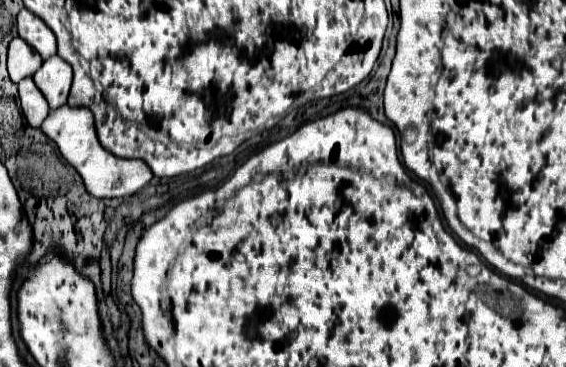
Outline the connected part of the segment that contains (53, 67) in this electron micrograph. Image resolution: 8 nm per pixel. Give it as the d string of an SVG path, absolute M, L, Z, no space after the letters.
M59 55L49 57L41 69L33 75L35 85L45 95L51 109L59 109L67 103L67 95L71 89L71 65L63 61Z

